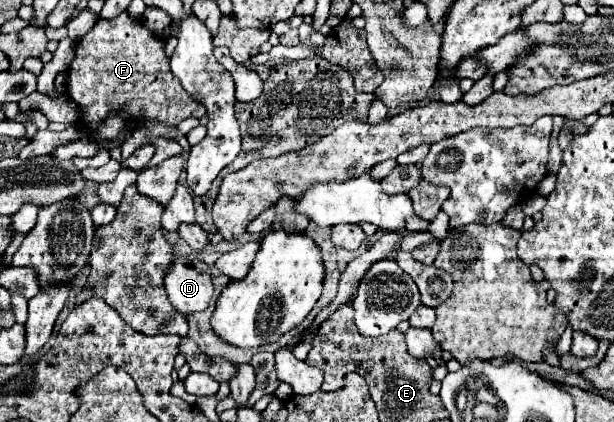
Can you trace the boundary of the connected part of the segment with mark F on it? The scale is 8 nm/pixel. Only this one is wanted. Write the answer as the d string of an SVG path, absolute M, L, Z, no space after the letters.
M99 18L97 24L75 44L75 58L69 64L67 72L67 92L73 102L77 102L81 110L81 122L87 124L89 130L97 130L101 120L107 118L115 110L123 110L125 118L131 122L139 122L143 118L157 120L163 124L179 124L181 120L195 116L201 118L205 114L205 106L193 100L191 94L185 94L181 82L167 70L167 56L165 56L165 40L161 36L151 34L139 20L133 18Z

